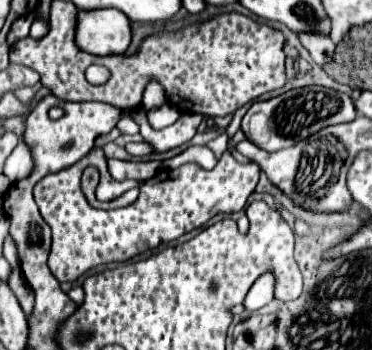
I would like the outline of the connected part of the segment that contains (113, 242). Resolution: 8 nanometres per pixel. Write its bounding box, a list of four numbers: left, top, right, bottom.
[34,150,260,282]

